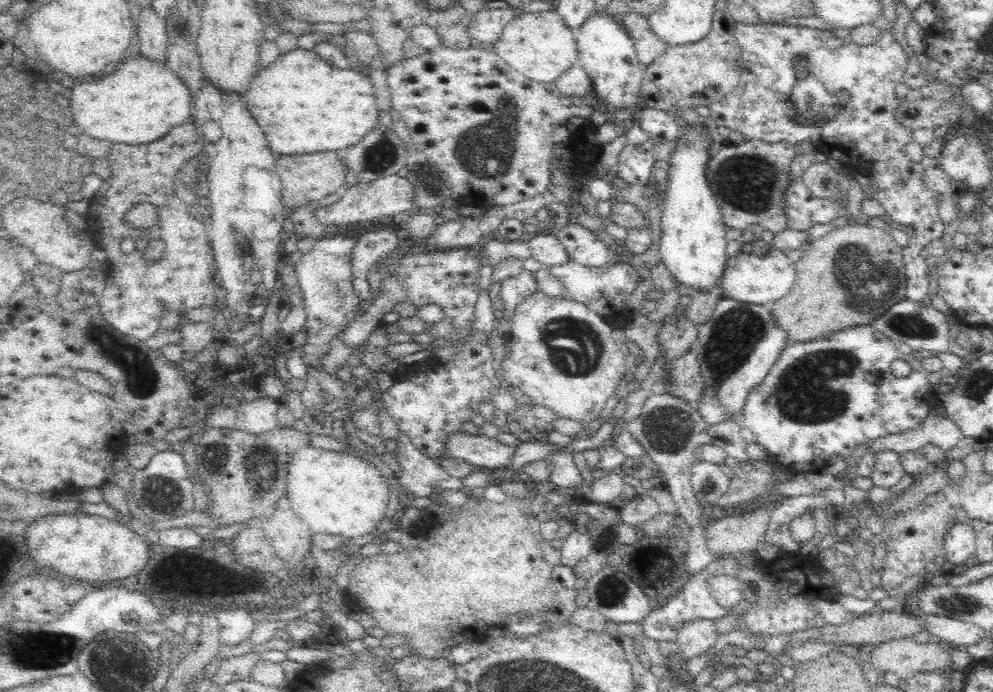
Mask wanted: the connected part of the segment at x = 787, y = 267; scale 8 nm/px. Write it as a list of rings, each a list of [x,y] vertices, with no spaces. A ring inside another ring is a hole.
[[[744,242],[736,257],[728,259],[721,277],[722,296],[734,301],[769,306],[786,296],[796,282],[795,264],[774,244]]]

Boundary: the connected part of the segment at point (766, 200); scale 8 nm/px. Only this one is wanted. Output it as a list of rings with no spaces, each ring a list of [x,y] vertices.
[[[750,139],[737,145],[727,143],[710,158],[706,178],[728,227],[744,231],[759,224],[775,236],[787,228],[785,192],[792,180],[789,172],[796,155],[792,143]]]

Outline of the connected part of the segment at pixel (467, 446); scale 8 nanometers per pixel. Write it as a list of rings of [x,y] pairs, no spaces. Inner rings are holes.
[[[464,431],[447,438],[445,451],[458,460],[493,470],[511,468],[516,448],[497,439],[468,435]]]

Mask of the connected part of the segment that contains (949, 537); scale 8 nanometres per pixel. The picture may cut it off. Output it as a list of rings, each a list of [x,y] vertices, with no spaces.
[[[956,523],[945,536],[944,553],[947,570],[955,565],[971,563],[976,552],[976,525]]]

